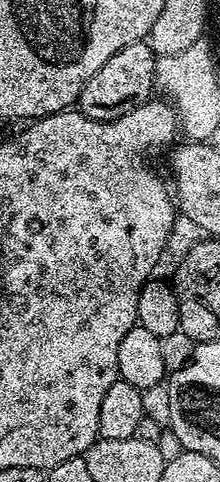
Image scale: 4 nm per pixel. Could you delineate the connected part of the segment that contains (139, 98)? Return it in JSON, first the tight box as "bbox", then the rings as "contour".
{"bbox":[77,40,156,121],"contour":[[[146,40],[121,47],[121,51],[113,55],[113,59],[108,59],[94,75],[89,75],[89,79],[83,84],[77,102],[78,112],[89,119],[112,121],[152,100],[156,60],[155,52]]]}

